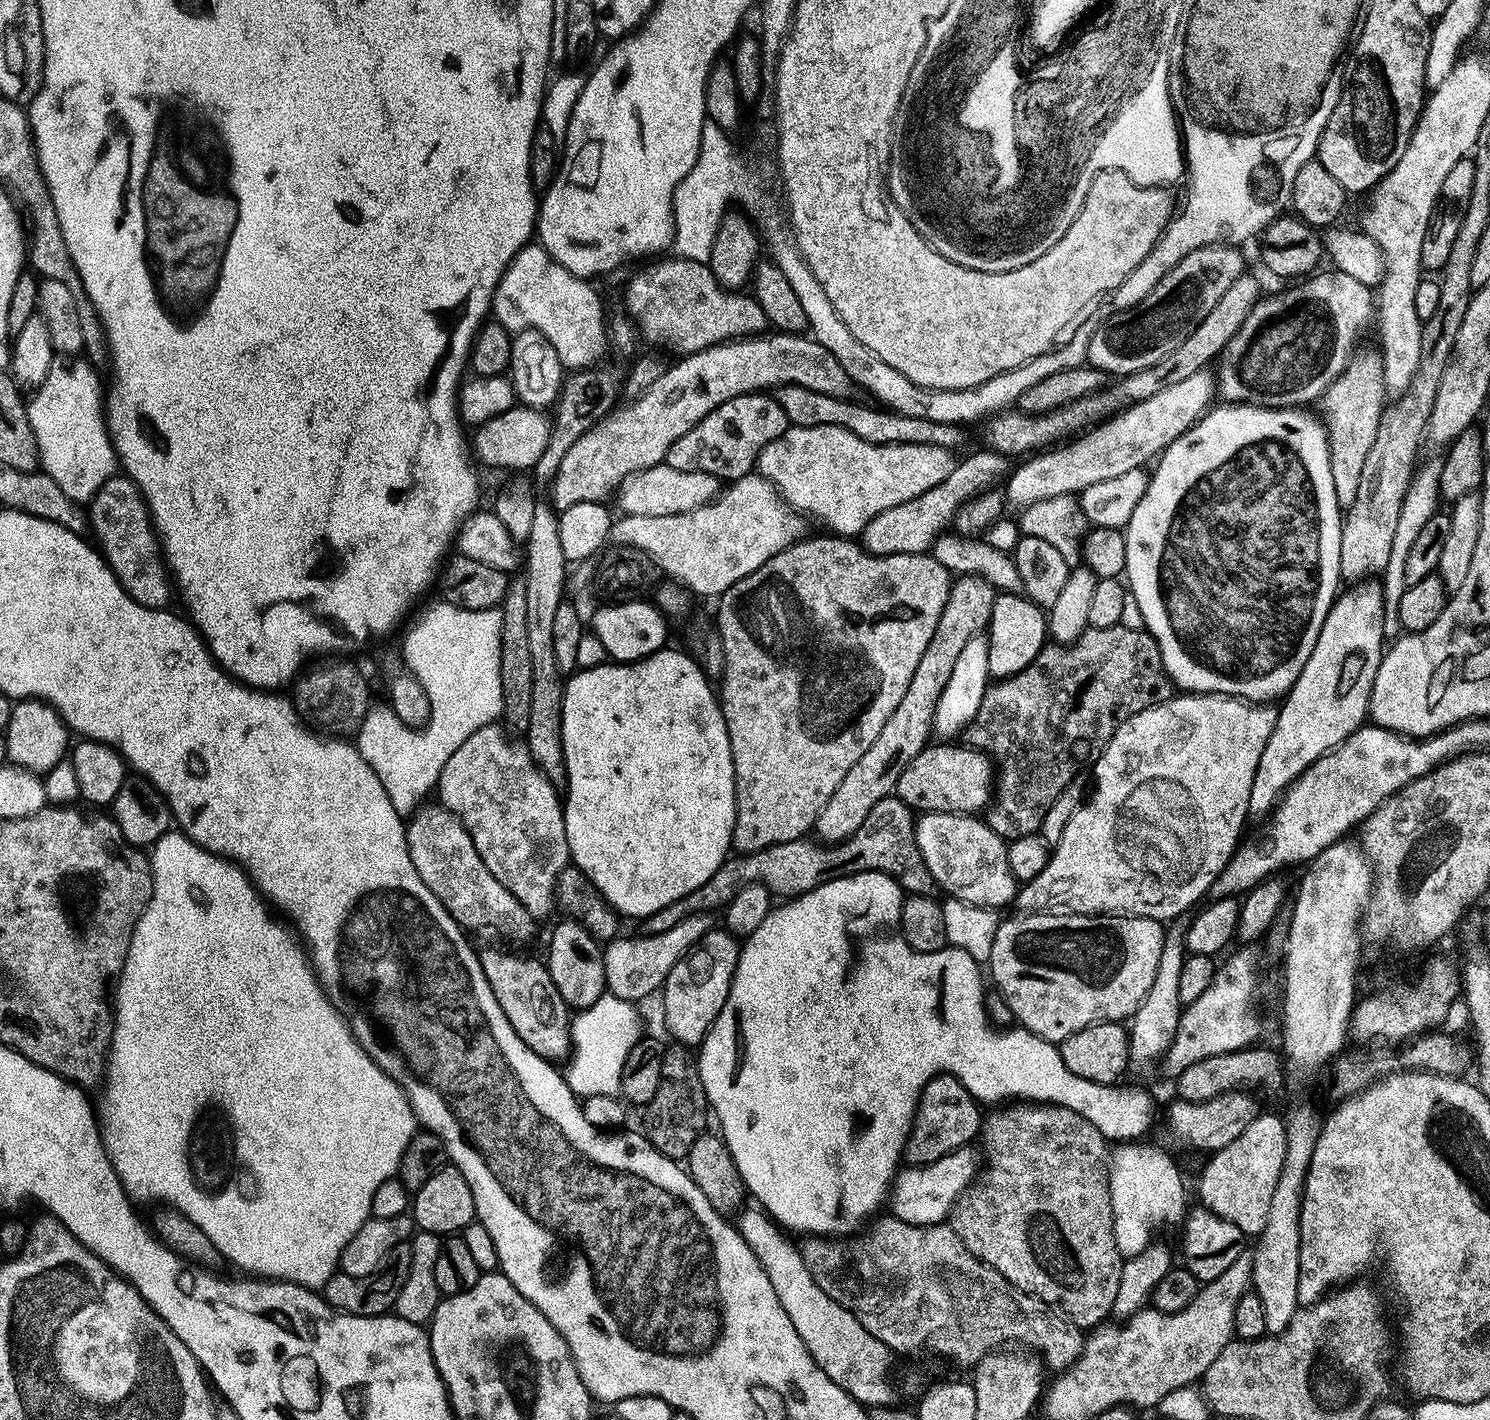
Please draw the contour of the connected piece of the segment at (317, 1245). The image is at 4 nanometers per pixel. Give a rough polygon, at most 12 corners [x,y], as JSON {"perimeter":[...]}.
{"perimeter":[[179,830],[104,1148],[323,1289],[418,1131],[303,943]]}

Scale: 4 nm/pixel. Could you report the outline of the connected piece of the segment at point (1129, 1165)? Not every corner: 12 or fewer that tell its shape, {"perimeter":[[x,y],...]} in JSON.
{"perimeter":[[1144,1143],[1110,1156],[1112,1225],[1126,1258],[1149,1245],[1182,1176]]}

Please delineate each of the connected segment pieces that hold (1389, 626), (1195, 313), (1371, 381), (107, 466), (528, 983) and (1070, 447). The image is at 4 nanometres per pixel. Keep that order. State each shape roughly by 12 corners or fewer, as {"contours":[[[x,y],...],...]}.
{"contours":[[[1443,461],[1415,471],[1380,576],[1383,636],[1399,639],[1405,568],[1419,531],[1440,506]],[[1231,244],[1186,254],[1146,298],[1093,327],[1087,363],[1162,362],[1245,274]],[[1375,347],[1325,390],[1322,424],[1340,509],[1354,506],[1386,407]],[[53,363],[27,403],[41,469],[73,503],[115,475],[104,390]],[[480,948],[480,965],[515,1036],[559,1062],[570,1009],[547,963]],[[1204,369],[1025,459],[1007,507],[1147,465],[1216,395]]]}

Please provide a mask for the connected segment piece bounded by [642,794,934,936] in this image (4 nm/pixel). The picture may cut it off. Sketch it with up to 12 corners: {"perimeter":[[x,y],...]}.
{"perimeter":[[894,794],[841,844],[801,838],[729,855],[643,917],[646,936],[728,907],[746,886],[795,898],[859,872],[933,895],[913,809]]}

